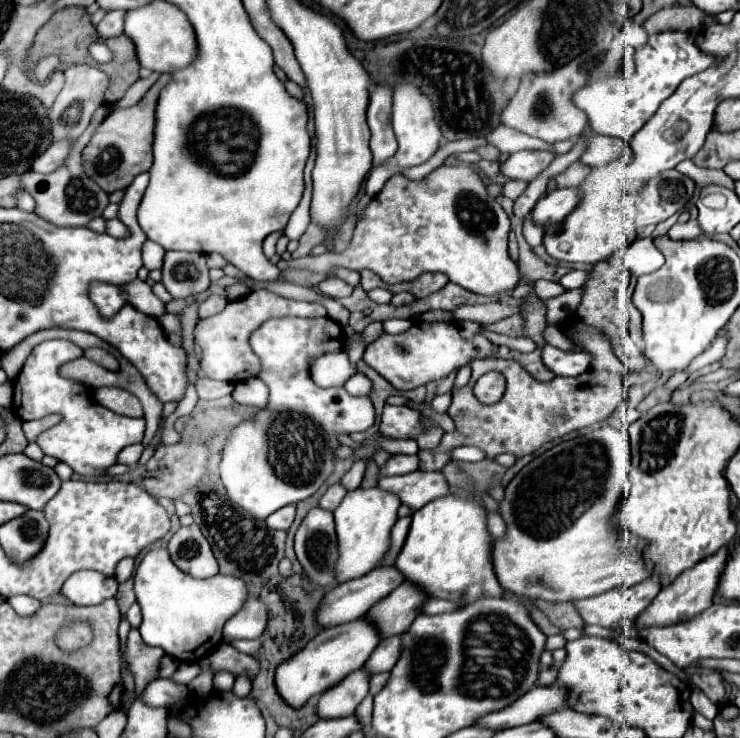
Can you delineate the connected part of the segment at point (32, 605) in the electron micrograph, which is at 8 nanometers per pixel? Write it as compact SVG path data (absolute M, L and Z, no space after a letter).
M19 595L19 597L11 597L9 603L17 609L19 615L33 615L33 613L37 613L37 609L41 607L39 601L35 601L33 597L23 597L23 595Z

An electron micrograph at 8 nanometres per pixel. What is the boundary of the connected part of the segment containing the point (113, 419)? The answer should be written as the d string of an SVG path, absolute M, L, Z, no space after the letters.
M53 339L35 345L15 379L15 413L21 419L39 419L39 415L35 413L41 413L41 417L51 415L53 411L59 413L63 417L61 423L43 431L37 437L37 445L43 449L45 455L57 457L59 461L67 463L75 473L85 477L101 477L105 475L107 467L117 463L117 453L123 447L141 443L145 421L119 417L107 407L97 405L91 389L75 381L67 381L59 375L59 367L63 363L73 361L81 355L83 351L75 343L65 339Z

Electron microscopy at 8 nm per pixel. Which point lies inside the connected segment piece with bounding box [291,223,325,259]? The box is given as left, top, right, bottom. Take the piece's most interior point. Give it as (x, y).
(315, 235)

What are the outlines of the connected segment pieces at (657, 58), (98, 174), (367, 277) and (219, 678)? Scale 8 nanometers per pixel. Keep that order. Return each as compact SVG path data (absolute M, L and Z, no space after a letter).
M665 31L659 35L651 35L647 45L637 51L635 61L637 61L637 73L629 85L625 85L625 81L615 77L615 79L593 81L591 85L575 93L575 105L579 105L579 109L587 113L589 127L595 133L631 141L633 135L655 115L661 101L665 101L683 79L701 73L717 59L697 49L693 33Z
M163 73L159 81L145 93L145 97L125 109L113 109L95 131L89 145L83 149L85 173L95 179L103 191L113 193L129 187L129 183L153 165L153 131L155 131L155 107L159 91L171 81L169 73Z
M363 269L363 271L361 271L361 287L363 287L365 291L371 291L371 289L375 289L375 287L383 287L383 289L385 289L385 283L379 279L377 273L371 273L369 269Z
M217 673L213 677L214 691L231 691L235 677L231 677L229 673Z

